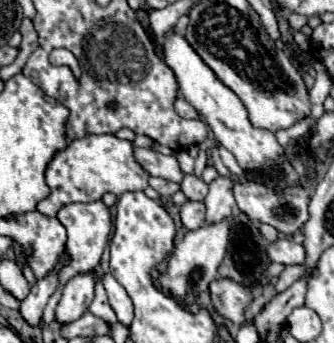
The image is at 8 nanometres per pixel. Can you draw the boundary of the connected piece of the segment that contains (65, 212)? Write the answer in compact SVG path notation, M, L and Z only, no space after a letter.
M95 200L95 202L89 202L89 204L81 204L81 202L73 202L73 204L65 204L59 208L57 212L57 220L65 226L67 230L67 244L65 244L65 254L69 258L69 264L65 264L57 278L59 278L59 286L55 290L55 294L49 298L47 306L45 306L45 312L43 312L43 322L45 324L51 324L55 320L55 306L61 298L61 292L65 288L65 284L77 276L79 272L91 272L91 270L97 270L99 266L99 260L101 260L101 254L103 254L103 248L107 246L107 240L109 240L109 234L111 234L111 214L109 214L109 208L103 204L103 200Z

